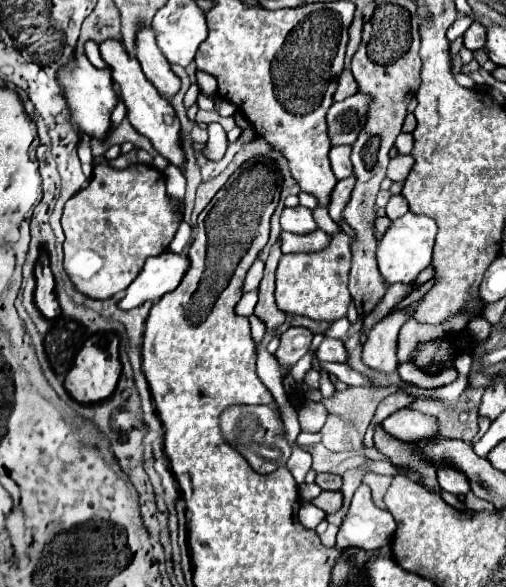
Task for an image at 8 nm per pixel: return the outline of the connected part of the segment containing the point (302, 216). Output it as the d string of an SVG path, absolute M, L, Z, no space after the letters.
M295 206L295 208L285 208L281 212L281 228L293 234L307 234L313 232L317 226L311 216L311 210L303 206Z

